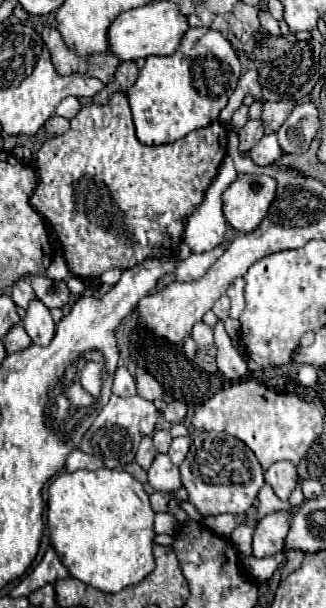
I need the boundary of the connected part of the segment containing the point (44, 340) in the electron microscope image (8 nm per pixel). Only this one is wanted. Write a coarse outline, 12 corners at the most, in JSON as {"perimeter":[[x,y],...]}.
{"perimeter":[[33,300],[23,328],[33,344],[53,340],[55,322],[41,300]]}

